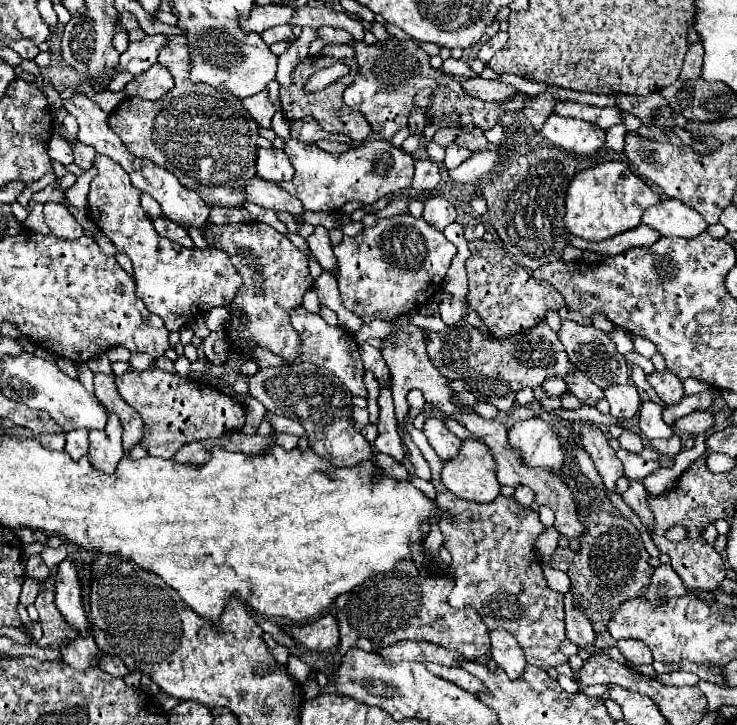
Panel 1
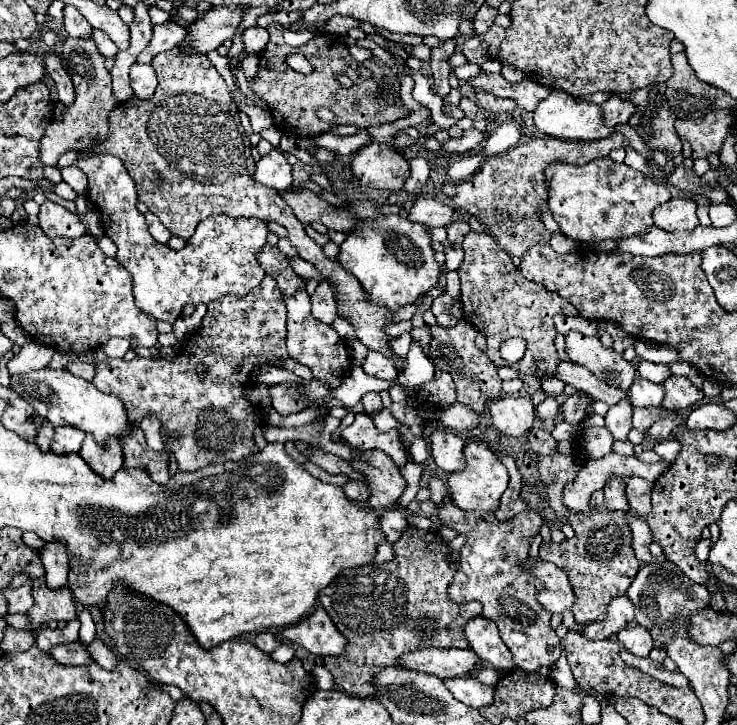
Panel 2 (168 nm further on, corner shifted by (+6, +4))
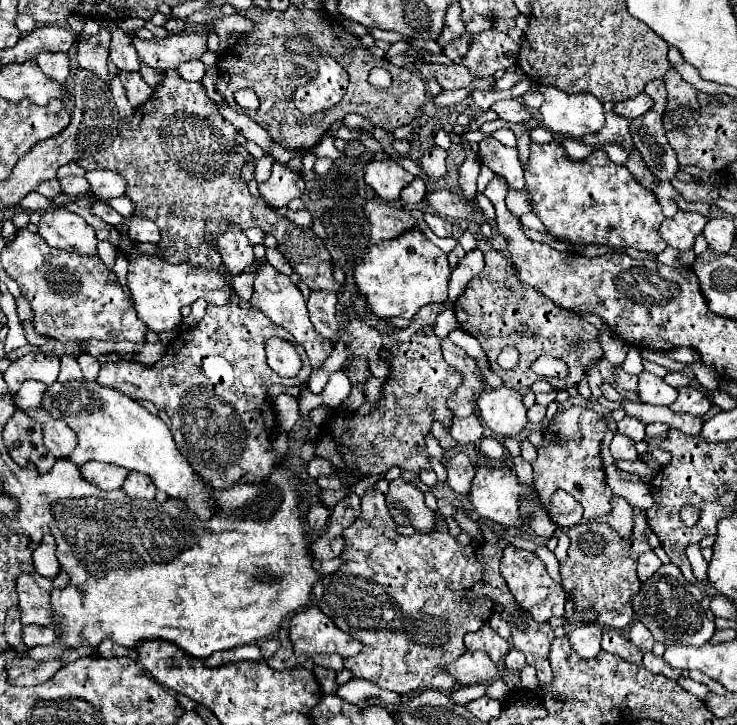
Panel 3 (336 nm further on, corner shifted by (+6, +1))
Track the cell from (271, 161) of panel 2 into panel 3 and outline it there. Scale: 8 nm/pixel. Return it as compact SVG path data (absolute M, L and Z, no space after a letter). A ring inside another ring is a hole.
M282 163L272 165L272 175L260 185L260 195L272 207L286 207L292 199L304 193L304 181L298 173L292 173Z

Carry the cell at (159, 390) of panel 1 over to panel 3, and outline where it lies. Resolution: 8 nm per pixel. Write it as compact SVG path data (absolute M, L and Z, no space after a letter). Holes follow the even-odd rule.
M232 289L232 301L228 301L228 305L222 305L222 307L208 305L202 321L192 329L184 329L168 345L166 355L158 363L140 365L136 361L106 361L106 363L102 363L102 369L100 369L96 381L100 385L112 387L112 389L132 397L132 399L148 399L158 409L164 409L168 413L168 417L172 419L170 431L176 439L180 453L188 459L192 469L196 473L200 473L200 477L204 477L202 481L212 485L212 489L228 489L236 481L260 483L266 477L270 477L274 467L284 465L286 459L290 457L290 451L286 457L278 457L272 447L272 439L276 433L276 429L274 429L276 415L274 415L272 403L268 405L266 391L270 385L276 385L276 383L306 385L310 371L312 371L310 361L302 351L302 369L296 377L288 379L288 377L276 375L268 367L266 355L264 355L264 343L268 337L282 337L288 341L294 339L286 329L274 325L262 311L252 307L250 301L240 299L236 295L236 291Z

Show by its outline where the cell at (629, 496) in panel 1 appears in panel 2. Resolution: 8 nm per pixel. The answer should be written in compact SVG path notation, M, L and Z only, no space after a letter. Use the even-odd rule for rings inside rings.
M632 510L626 512L628 516L628 526L632 530L632 536L634 536L634 552L636 552L636 558L644 564L650 564L654 558L648 550L648 546L652 544L652 532L650 532L650 526L646 522L646 518L638 518Z

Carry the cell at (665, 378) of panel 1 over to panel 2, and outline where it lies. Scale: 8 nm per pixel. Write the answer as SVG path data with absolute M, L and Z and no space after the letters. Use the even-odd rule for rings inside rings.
M670 376L662 382L664 386L664 406L674 410L686 410L688 406L694 406L698 400L704 398L702 392L696 390L696 386L686 376Z

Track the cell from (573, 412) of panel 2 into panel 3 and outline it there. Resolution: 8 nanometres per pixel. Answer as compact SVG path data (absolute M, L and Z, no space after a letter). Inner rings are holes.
M570 407L544 425L544 439L538 447L538 455L532 461L534 485L546 503L556 489L574 495L584 507L584 519L598 519L612 511L612 491L604 479L604 465L600 457L600 441L608 429L608 423L588 407Z

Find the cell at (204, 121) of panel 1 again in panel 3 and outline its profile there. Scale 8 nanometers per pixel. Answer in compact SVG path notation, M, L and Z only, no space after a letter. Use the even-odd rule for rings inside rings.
M166 71L164 83L158 85L152 97L136 109L134 119L120 127L112 145L96 149L92 161L86 163L88 169L112 169L128 181L126 197L134 203L134 215L150 219L160 227L160 259L166 259L172 265L188 261L190 265L216 269L220 265L220 253L216 253L216 245L212 245L212 237L216 237L216 233L206 233L210 223L238 225L242 229L260 227L276 237L278 249L308 287L340 291L340 285L332 277L332 259L324 241L316 237L310 227L296 227L286 217L276 215L262 197L250 197L246 183L240 179L240 169L246 159L232 151L232 145L236 145L236 133L238 131L222 115L218 115L216 103L208 99L200 83L186 83L178 71Z

